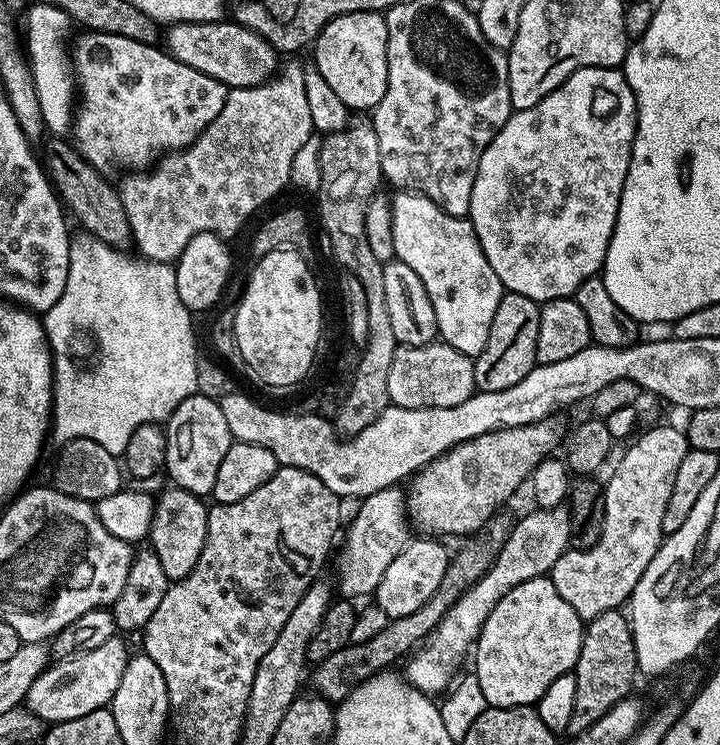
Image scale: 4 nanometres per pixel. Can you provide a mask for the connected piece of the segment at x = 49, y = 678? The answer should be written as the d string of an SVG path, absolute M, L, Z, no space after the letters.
M120 638L102 642L95 650L81 652L71 658L57 659L40 673L30 686L26 697L26 707L40 720L49 725L66 722L70 718L82 718L82 714L90 714L99 708L107 708L112 703L118 690L118 682L122 682L122 674L126 670L130 652L124 649Z

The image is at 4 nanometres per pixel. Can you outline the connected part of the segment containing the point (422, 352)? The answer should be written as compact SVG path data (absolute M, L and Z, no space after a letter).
M433 342L414 346L397 347L394 362L390 362L390 386L388 399L397 408L433 408L434 406L458 406L477 391L474 382L476 365L473 357L454 350L454 346Z

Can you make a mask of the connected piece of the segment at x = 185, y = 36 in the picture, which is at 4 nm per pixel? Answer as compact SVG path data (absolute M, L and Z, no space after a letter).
M231 19L174 24L167 32L166 51L169 56L202 74L210 74L210 78L218 78L218 82L227 84L229 89L253 88L265 84L277 71L276 49L270 47L257 32L243 28Z

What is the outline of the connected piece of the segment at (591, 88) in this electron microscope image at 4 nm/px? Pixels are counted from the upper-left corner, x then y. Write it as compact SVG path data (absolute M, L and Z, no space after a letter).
M580 68L574 74L570 74L570 78L562 82L562 86L546 94L546 98L542 98L534 106L521 112L513 111L512 117L504 123L502 130L498 130L498 134L492 139L490 146L486 146L478 162L474 190L470 194L470 210L467 215L490 266L494 266L494 274L498 274L502 286L507 291L522 294L537 302L572 298L575 297L578 286L582 286L582 282L586 282L603 269L610 238L614 234L614 226L618 218L620 195L626 182L626 170L630 166L632 153L632 139L635 136L636 95L630 90L620 68Z

